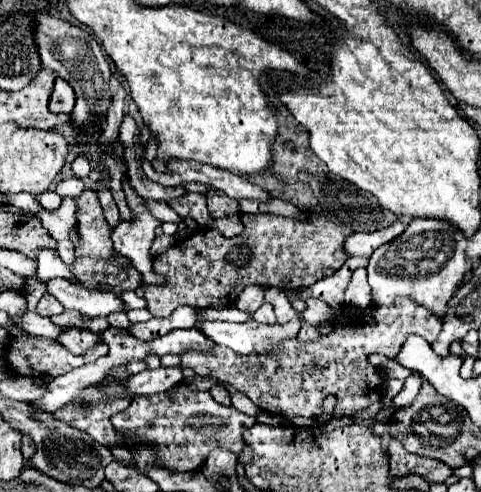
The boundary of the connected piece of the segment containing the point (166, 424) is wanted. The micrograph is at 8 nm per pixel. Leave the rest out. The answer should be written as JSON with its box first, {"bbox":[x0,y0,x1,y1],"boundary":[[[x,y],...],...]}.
{"bbox":[111,385,255,473],"boundary":[[[185,385],[173,387],[171,391],[173,395],[167,391],[155,401],[151,397],[135,397],[125,411],[111,417],[113,427],[117,431],[129,431],[137,435],[139,443],[157,445],[155,461],[171,473],[199,471],[213,447],[225,447],[237,455],[243,451],[243,431],[255,423],[253,417],[239,413],[233,407],[219,405],[209,391],[193,393]]]}

